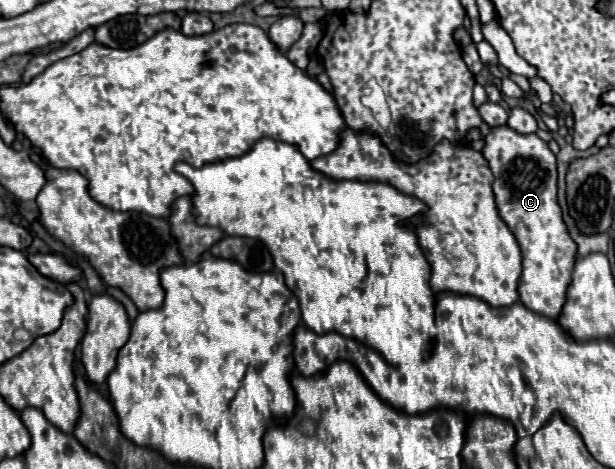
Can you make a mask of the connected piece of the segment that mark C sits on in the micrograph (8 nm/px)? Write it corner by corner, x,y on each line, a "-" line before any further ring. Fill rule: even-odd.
481,126
481,132
485,138
483,156
495,174
493,192
499,214
515,234
523,256
523,272
517,288
519,300
537,314
557,318
565,304
565,290
571,282
577,246
567,234
561,208
557,204
555,154
537,134
525,136
509,126

